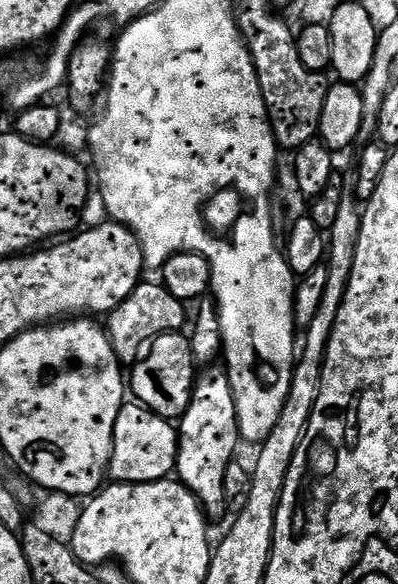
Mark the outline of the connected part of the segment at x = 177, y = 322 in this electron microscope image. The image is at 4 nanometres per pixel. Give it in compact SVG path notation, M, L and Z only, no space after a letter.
M141 283L137 289L130 291L128 298L116 309L113 309L111 313L107 314L106 317L106 332L108 338L112 340L116 358L120 360L121 366L131 367L135 365L145 352L146 346L153 341L155 337L161 337L163 333L181 332L186 325L186 317L184 321L184 309L186 309L185 302L175 298L164 284L155 283L155 285L148 285L148 283Z

